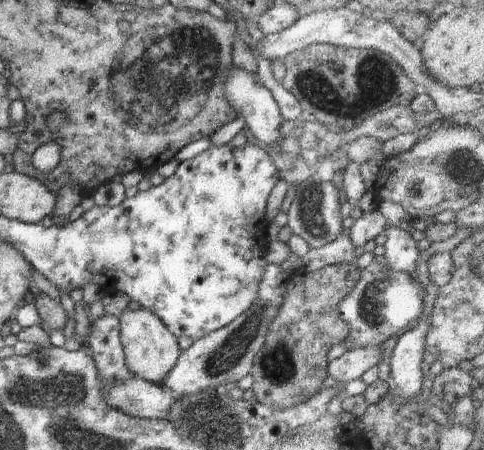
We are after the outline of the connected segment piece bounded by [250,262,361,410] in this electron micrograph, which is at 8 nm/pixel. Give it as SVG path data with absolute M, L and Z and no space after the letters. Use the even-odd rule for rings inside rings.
M356 262L326 266L316 271L306 270L303 265L292 269L286 280L284 300L268 326L264 346L253 359L250 374L254 379L252 390L257 402L272 410L286 410L323 390L328 375L327 354L350 334L338 306L348 302L360 276Z

